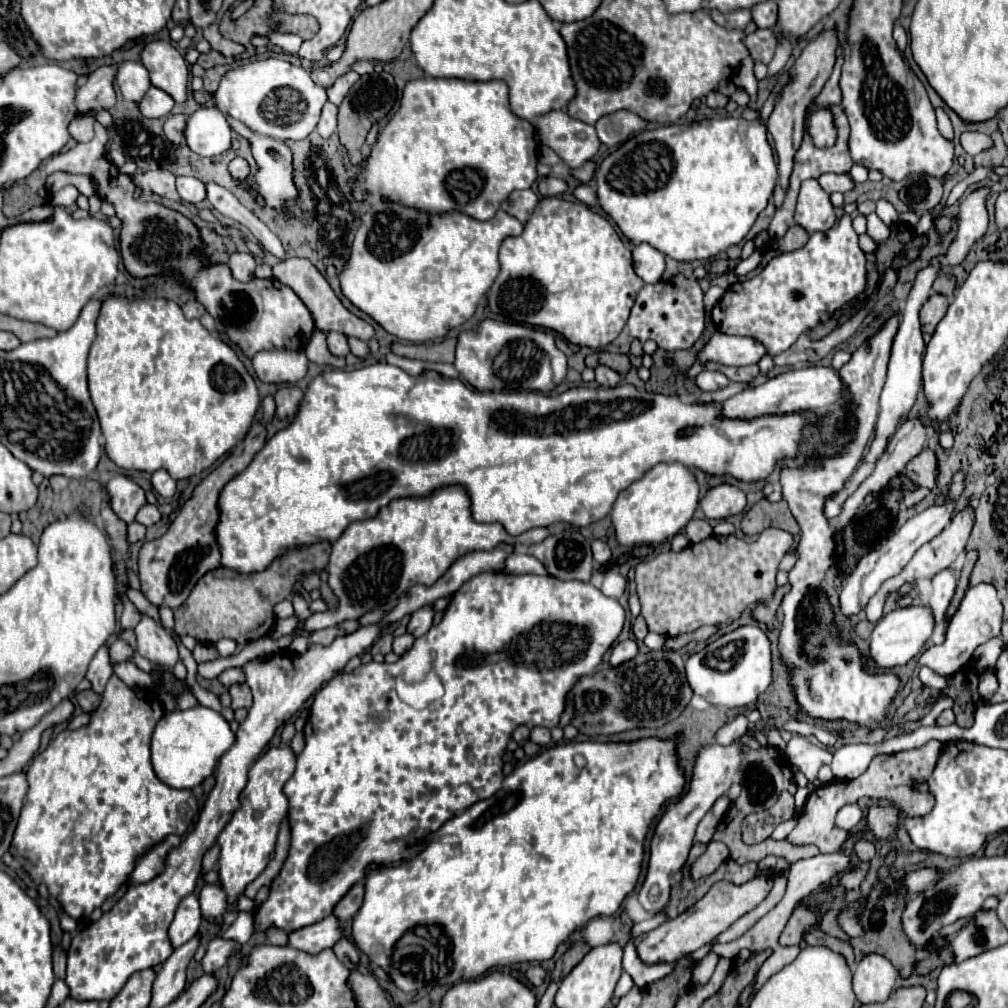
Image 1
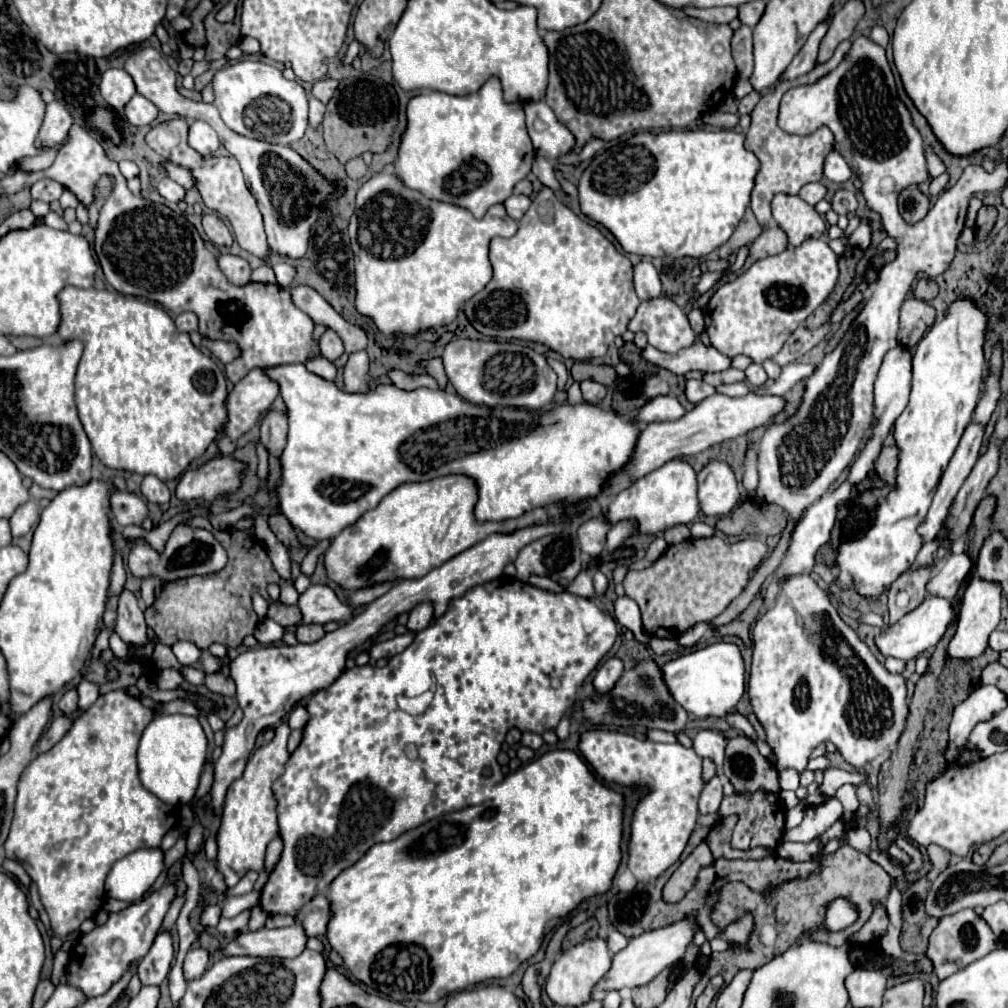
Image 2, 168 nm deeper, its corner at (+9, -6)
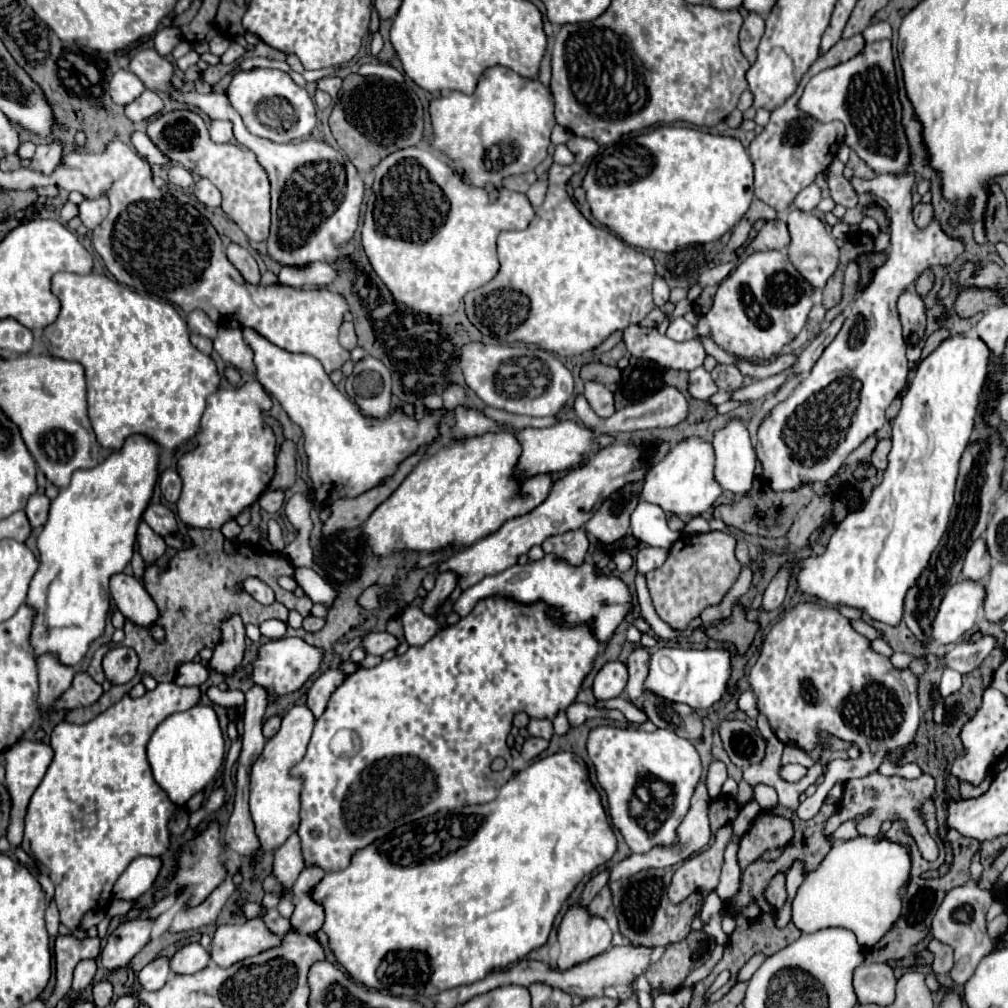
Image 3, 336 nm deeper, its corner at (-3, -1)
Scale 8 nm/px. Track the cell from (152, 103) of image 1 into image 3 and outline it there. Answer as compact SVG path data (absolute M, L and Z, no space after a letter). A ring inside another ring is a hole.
M145 89L143 95L139 95L135 101L131 101L129 105L125 105L125 115L131 121L139 123L139 121L145 121L145 119L157 115L161 109L163 109L161 97L155 91Z

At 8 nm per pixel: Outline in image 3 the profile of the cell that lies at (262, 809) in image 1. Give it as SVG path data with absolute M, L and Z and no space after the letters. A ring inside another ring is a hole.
M307 705L291 707L287 715L281 719L281 729L277 731L275 737L271 737L265 743L265 749L261 751L259 759L253 765L249 805L255 823L255 833L265 853L283 845L287 837L295 833L299 827L299 795L301 795L303 779L293 777L291 769L303 759L307 743L311 739L313 725L315 725L315 717Z

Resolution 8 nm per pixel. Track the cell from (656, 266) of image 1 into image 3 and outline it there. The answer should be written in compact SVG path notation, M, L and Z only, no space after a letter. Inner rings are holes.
M655 277L653 301L655 301L655 307L663 307L669 301L669 287L667 287L667 283L661 277Z

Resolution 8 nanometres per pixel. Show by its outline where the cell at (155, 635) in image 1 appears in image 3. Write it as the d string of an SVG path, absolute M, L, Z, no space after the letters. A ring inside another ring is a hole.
M113 575L109 581L109 591L117 609L135 625L149 627L159 617L151 595L147 595L141 581L137 581L133 575Z

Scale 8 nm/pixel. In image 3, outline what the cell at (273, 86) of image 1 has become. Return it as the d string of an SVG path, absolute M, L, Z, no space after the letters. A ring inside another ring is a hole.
M251 69L239 71L229 83L227 97L233 109L241 115L245 127L263 139L273 143L289 143L309 135L315 127L315 103L309 93L295 85L293 79L279 69Z

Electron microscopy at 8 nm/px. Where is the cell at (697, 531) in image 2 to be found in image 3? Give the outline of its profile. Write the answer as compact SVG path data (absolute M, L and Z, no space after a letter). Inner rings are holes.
M691 517L687 521L687 525L683 527L681 535L699 535L699 533L707 533L709 531L709 525L703 517Z

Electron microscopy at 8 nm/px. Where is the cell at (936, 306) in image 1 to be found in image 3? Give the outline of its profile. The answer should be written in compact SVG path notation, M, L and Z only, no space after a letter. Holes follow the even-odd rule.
M901 293L897 299L903 337L909 345L917 345L925 333L925 303L917 293Z

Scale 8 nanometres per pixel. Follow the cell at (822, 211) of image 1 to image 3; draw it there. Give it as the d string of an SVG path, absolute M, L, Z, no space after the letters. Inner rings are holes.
M793 209L789 213L787 225L789 225L789 235L791 235L791 243L787 247L787 255L789 255L791 263L801 273L801 277L811 285L813 291L821 291L825 287L827 279L837 269L837 263L839 263L839 247L835 245L831 233L823 225L823 221L817 219L817 217L813 217L811 213L803 213L799 209Z

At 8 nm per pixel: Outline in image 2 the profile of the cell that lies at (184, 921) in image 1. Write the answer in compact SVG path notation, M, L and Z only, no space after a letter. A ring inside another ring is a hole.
M163 930L157 934L151 952L139 962L137 974L141 978L141 984L161 984L169 970L171 970L171 960L173 960L173 936L169 930Z

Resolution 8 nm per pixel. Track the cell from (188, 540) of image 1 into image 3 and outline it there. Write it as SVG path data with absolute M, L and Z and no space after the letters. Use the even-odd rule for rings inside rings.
M141 521L139 531L137 531L137 543L139 543L139 553L145 559L145 563L153 563L159 559L159 555L165 553L165 541L161 535L157 535L145 521Z

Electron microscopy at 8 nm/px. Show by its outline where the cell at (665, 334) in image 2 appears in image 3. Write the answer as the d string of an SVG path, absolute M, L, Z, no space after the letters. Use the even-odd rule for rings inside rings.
M677 317L669 329L667 329L667 337L673 339L673 341L687 341L687 339L693 339L695 333L693 333L693 325L689 325L683 317Z

